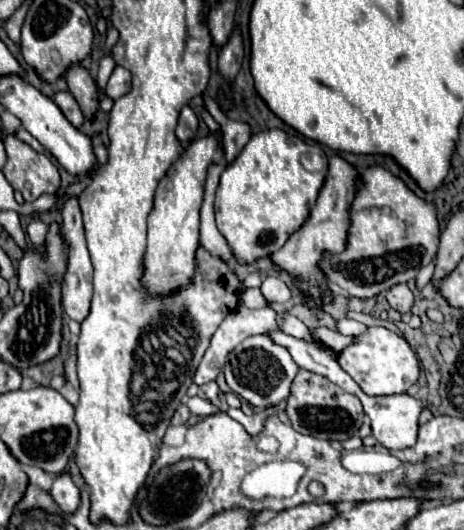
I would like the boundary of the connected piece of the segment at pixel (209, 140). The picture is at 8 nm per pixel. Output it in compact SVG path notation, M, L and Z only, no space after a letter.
M210 132L204 138L192 140L180 158L170 166L166 176L160 180L156 194L154 194L154 208L148 216L148 248L144 254L144 270L142 270L142 288L150 296L170 296L172 292L178 292L180 288L186 288L192 284L192 276L196 274L196 252L200 248L200 208L204 202L204 186L208 178L208 170L212 164L220 164L224 160L224 152L220 146L220 140L214 132Z

